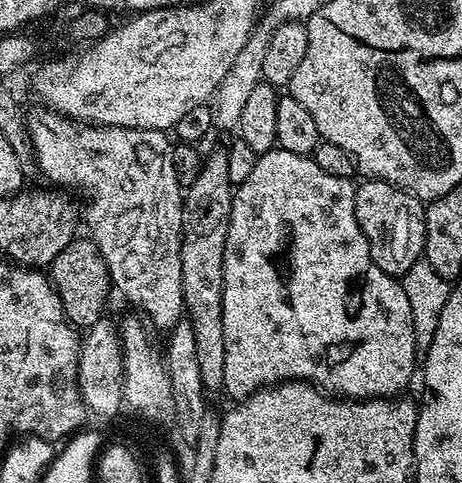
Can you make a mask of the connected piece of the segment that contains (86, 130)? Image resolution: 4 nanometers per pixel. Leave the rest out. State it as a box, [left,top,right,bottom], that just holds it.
[27,109,185,333]

